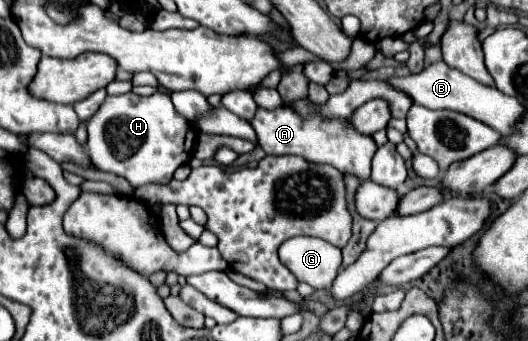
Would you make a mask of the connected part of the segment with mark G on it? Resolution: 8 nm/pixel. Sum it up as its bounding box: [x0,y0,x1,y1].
[278,237,342,289]

